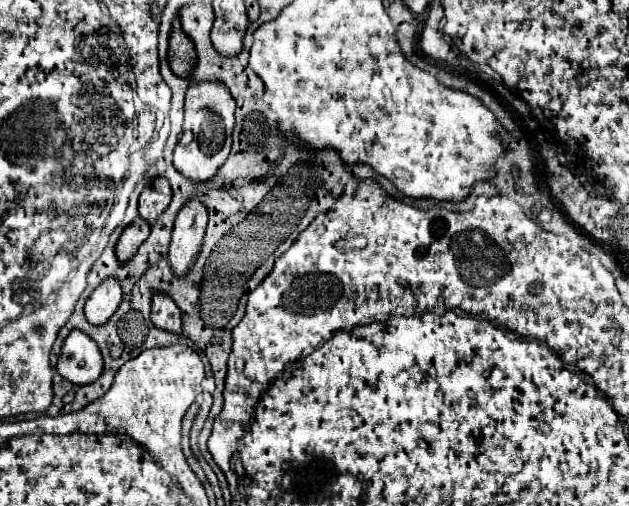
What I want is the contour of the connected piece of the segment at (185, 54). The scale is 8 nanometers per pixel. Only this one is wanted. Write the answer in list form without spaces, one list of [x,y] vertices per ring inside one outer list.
[[[176,16],[172,20],[172,34],[170,34],[170,50],[168,50],[168,62],[176,76],[184,78],[194,70],[196,64],[196,50],[192,40],[182,32],[180,18]]]

